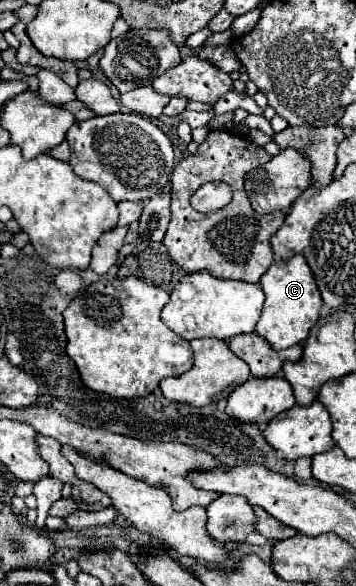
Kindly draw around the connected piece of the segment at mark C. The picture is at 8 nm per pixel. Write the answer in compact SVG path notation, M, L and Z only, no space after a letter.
M301 254L289 258L289 260L277 260L269 266L267 274L261 276L261 288L265 292L265 304L261 318L257 322L257 334L263 336L273 350L283 350L293 344L301 344L313 324L319 320L319 310L323 304L323 298L317 290L315 278L311 268L307 266L305 258Z

